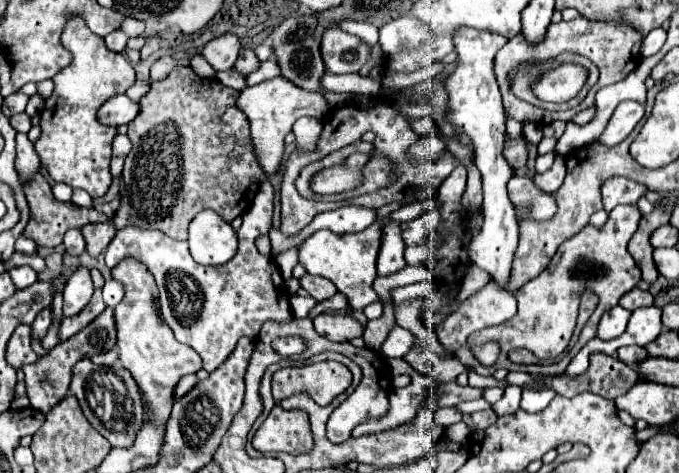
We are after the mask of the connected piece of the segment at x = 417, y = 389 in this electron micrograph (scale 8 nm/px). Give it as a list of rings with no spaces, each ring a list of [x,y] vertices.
[[[401,358],[389,360],[389,366],[391,366],[393,374],[409,374],[411,384],[405,388],[393,390],[389,394],[389,412],[377,420],[361,422],[359,426],[355,426],[353,436],[365,436],[365,434],[395,428],[395,426],[411,420],[415,416],[415,412],[419,412],[419,406],[423,406],[423,402],[427,398],[427,390],[431,388],[431,378],[425,374],[419,374]]]

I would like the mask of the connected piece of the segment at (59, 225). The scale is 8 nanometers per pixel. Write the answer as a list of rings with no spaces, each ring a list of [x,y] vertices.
[[[37,174],[31,178],[31,182],[25,184],[25,196],[27,196],[27,202],[31,206],[31,220],[25,228],[25,236],[35,240],[37,246],[45,246],[45,248],[55,248],[63,242],[63,234],[69,230],[69,228],[83,228],[85,224],[91,224],[91,222],[105,222],[107,216],[97,212],[97,210],[87,210],[87,208],[79,208],[75,206],[73,202],[59,202],[53,198],[51,194],[51,188],[49,188],[49,182],[43,174]]]

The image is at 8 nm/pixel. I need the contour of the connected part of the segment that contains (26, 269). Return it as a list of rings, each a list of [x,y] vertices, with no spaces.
[[[19,266],[15,270],[9,270],[9,274],[11,274],[17,290],[23,290],[23,288],[31,286],[33,282],[37,282],[37,272],[31,266]]]

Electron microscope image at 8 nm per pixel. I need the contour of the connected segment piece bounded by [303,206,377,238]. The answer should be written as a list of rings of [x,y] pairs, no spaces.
[[[343,206],[339,210],[331,210],[331,212],[323,212],[319,214],[305,230],[305,238],[311,236],[313,232],[317,232],[319,228],[327,228],[331,232],[339,232],[339,234],[347,234],[347,232],[361,232],[367,226],[371,226],[377,218],[377,210],[371,208],[363,208],[363,206]]]

